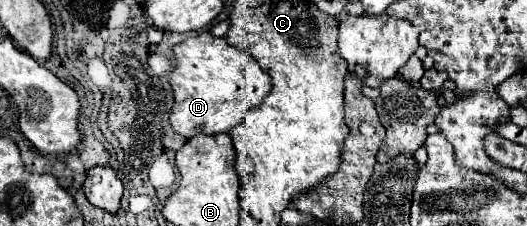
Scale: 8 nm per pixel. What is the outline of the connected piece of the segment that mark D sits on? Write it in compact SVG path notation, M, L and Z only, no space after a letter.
M209 30L187 38L173 48L177 68L169 82L175 92L175 108L171 126L185 138L193 138L201 128L205 134L229 132L245 120L245 114L257 108L271 90L271 78L261 70L255 58L237 46L229 46L225 38L213 36Z

